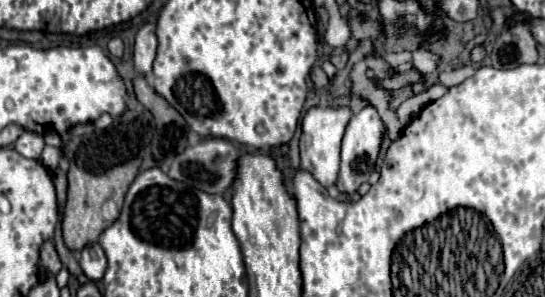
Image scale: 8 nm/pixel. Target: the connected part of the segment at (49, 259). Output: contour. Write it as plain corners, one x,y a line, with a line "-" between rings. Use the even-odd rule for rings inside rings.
46,241
42,245
42,249
40,249
40,265
46,267
52,275
56,275
60,271
62,265
60,265
60,259
58,259
58,253
56,253
52,241

